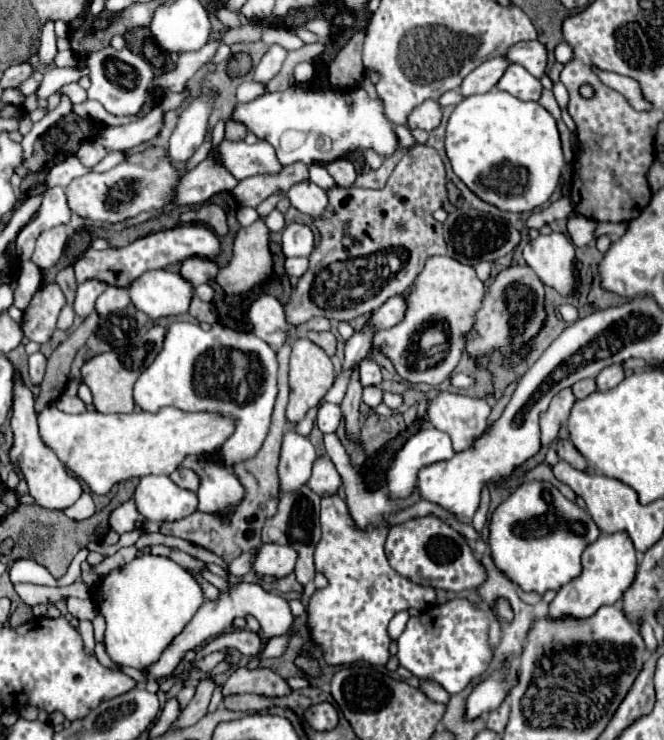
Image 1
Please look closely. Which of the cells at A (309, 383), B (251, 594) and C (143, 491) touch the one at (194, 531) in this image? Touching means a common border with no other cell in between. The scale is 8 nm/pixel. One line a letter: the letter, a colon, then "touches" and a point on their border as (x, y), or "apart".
A: touches (287, 382)
B: apart
C: touches (179, 518)

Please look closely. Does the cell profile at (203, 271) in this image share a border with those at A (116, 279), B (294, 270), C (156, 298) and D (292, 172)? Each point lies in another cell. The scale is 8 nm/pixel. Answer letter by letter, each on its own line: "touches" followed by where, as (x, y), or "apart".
A: touches (199, 256)
B: apart
C: touches (186, 280)
D: apart

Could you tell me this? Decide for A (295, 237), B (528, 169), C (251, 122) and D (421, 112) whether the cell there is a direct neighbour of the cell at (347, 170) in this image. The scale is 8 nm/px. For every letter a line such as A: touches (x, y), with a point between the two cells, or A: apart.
A: apart
B: apart
C: touches (334, 160)
D: apart

